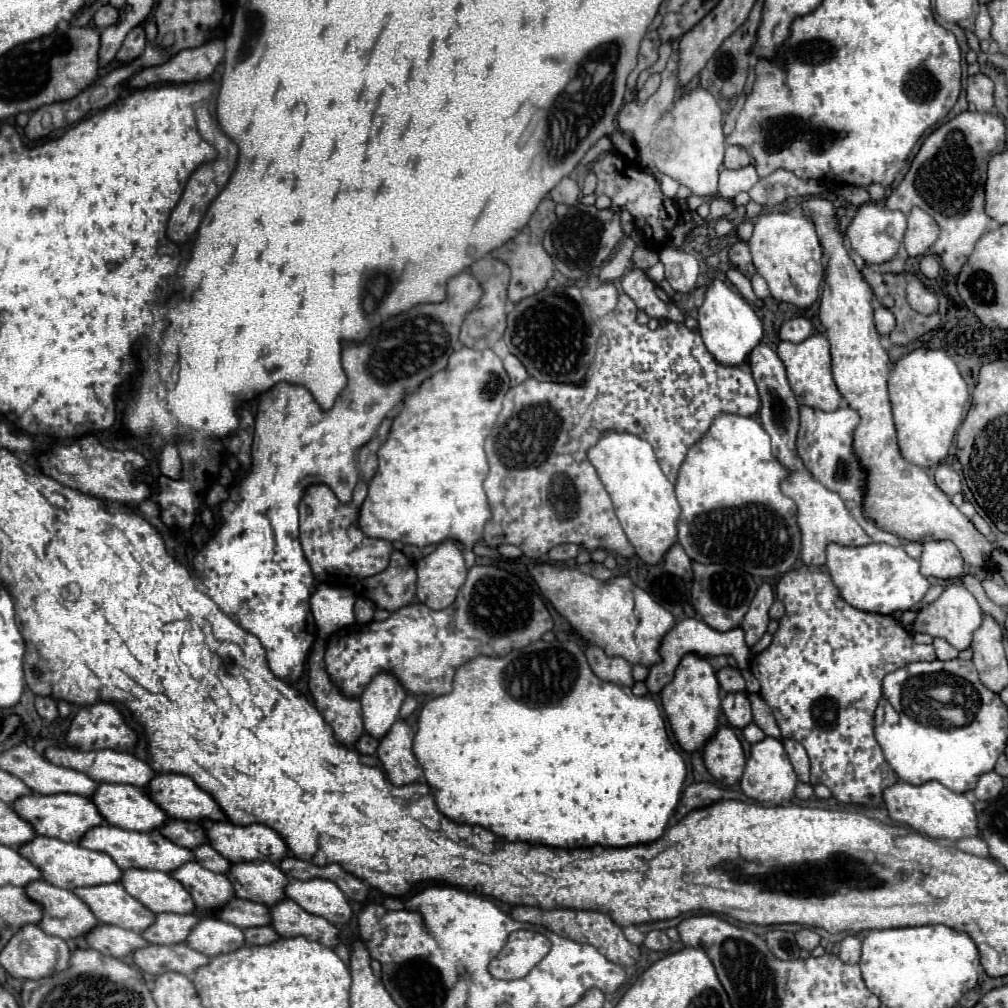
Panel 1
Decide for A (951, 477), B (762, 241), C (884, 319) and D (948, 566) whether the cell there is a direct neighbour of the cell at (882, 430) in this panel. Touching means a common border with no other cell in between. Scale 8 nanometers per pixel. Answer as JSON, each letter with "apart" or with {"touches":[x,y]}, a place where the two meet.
{"A":{"touches":[942,491]},"B":{"touches":[823,253]},"C":{"touches":[875,324]},"D":{"touches":[944,539]}}

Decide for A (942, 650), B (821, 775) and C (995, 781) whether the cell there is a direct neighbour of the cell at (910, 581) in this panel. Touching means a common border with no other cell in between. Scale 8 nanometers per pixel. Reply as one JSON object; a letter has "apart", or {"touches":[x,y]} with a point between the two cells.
{"A":"apart","B":{"touches":[849,603]},"C":"apart"}

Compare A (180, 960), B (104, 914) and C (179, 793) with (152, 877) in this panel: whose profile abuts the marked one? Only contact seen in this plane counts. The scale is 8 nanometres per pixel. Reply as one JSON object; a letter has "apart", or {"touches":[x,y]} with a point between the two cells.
{"A":"apart","B":{"touches":[135,898]},"C":"apart"}

